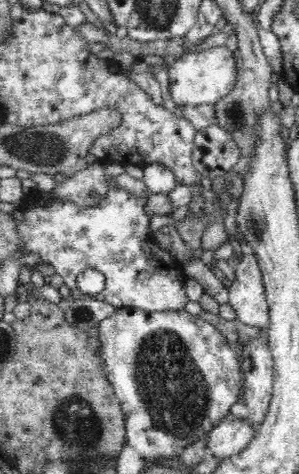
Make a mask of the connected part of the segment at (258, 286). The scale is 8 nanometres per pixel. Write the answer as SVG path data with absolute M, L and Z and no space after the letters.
M246 254L235 264L236 276L229 285L229 304L236 311L238 321L257 328L267 328L269 324L269 305L266 298L266 287L262 280L262 271L255 254Z

